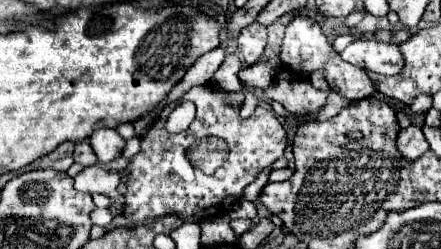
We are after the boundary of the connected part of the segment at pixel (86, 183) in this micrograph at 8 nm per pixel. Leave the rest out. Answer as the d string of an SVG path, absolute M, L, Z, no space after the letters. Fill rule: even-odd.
M90 166L74 178L74 186L80 192L104 194L104 196L110 196L112 200L116 200L118 204L124 205L125 199L116 192L118 184L120 184L120 172L104 168L104 166Z

